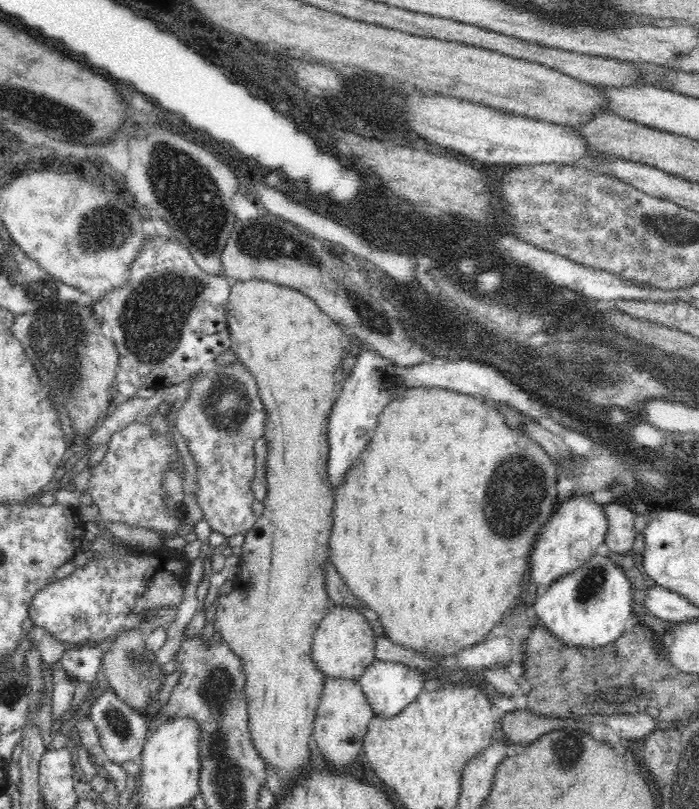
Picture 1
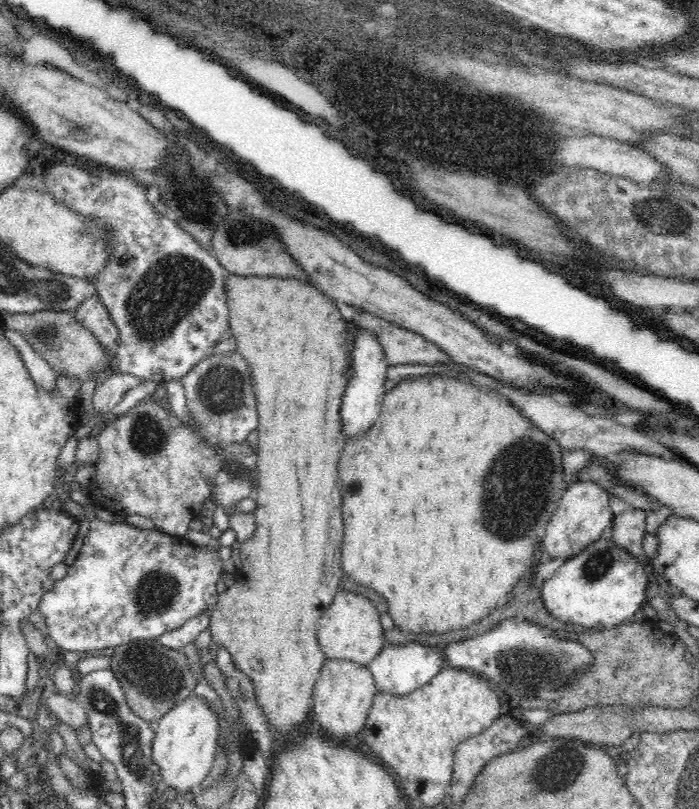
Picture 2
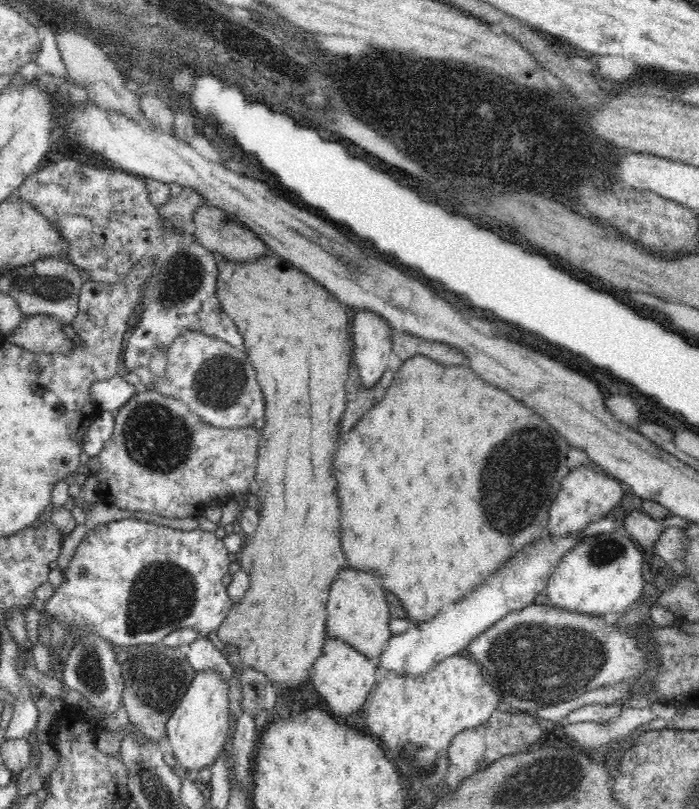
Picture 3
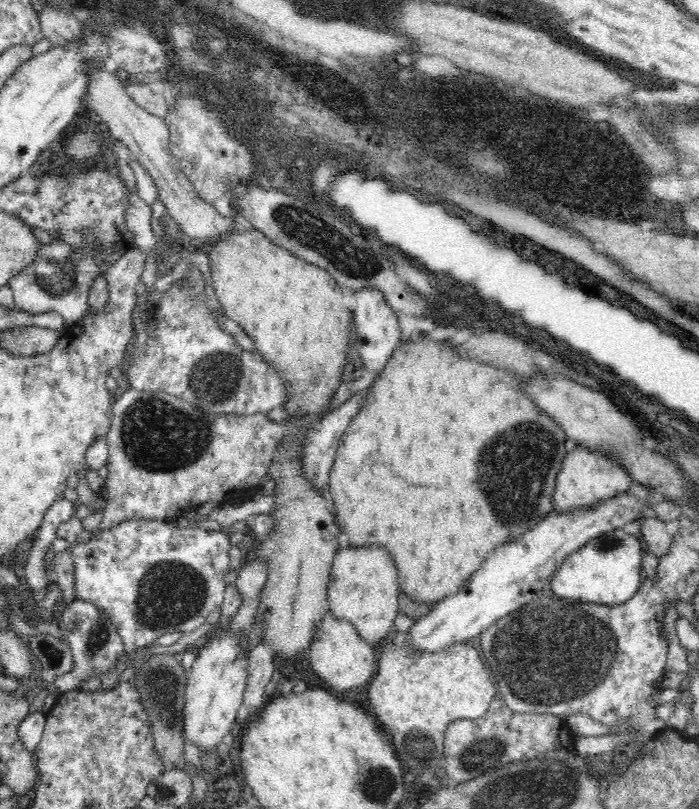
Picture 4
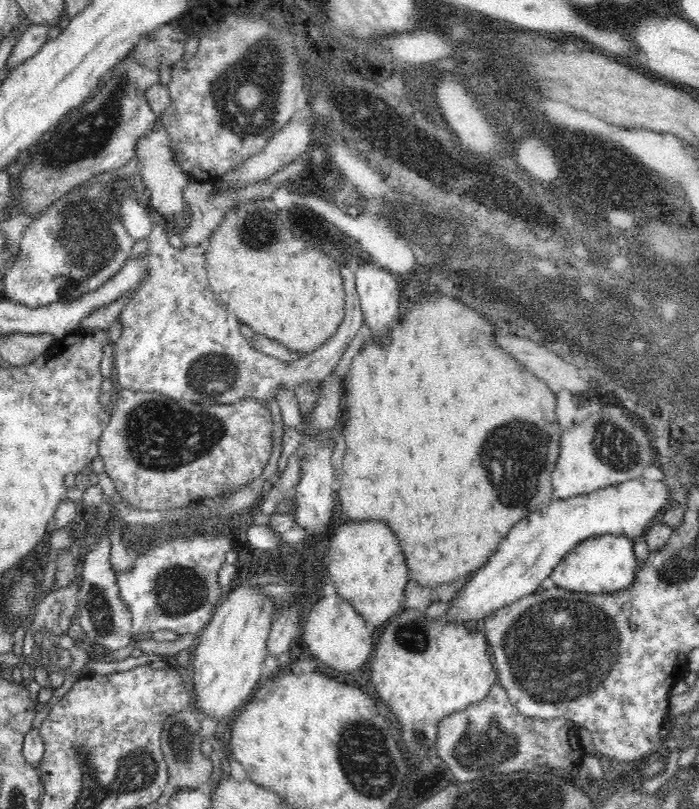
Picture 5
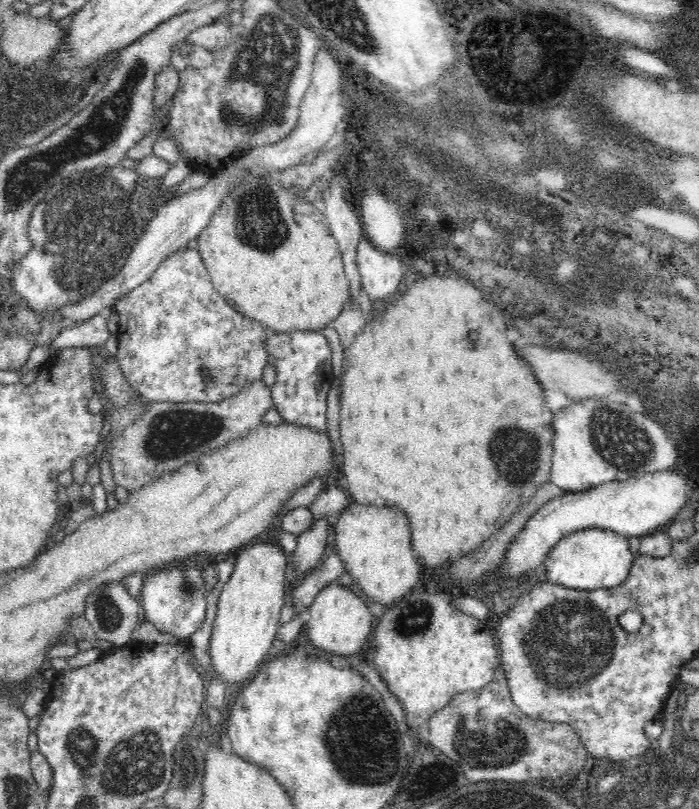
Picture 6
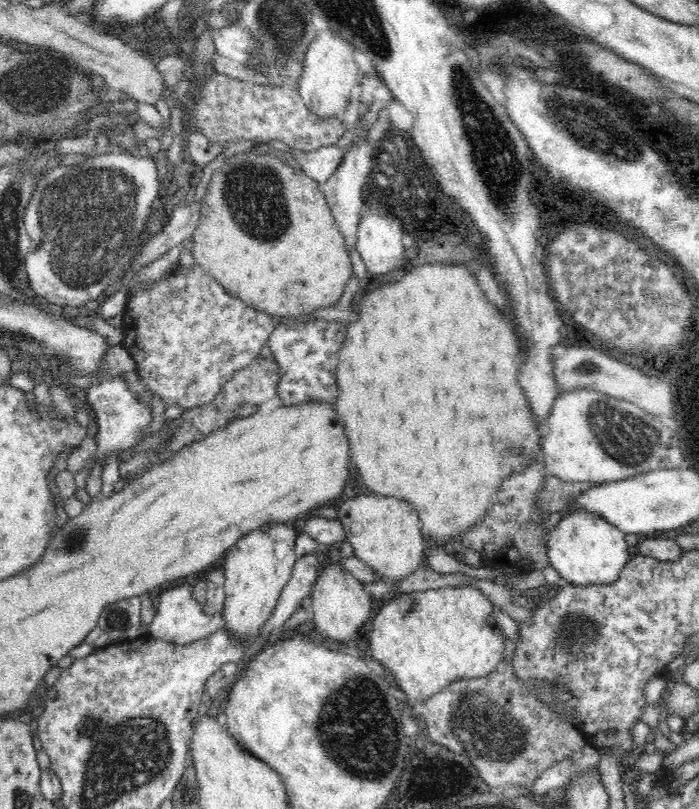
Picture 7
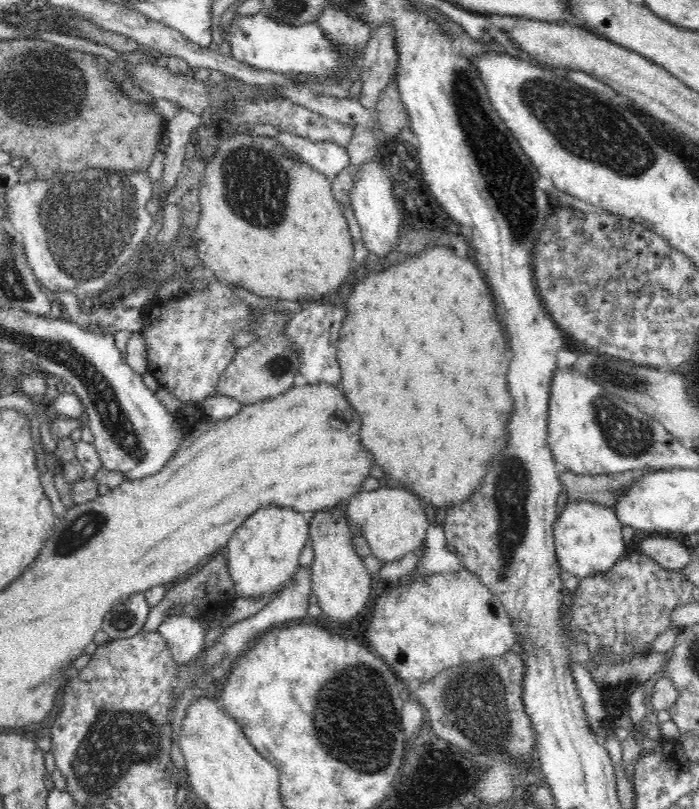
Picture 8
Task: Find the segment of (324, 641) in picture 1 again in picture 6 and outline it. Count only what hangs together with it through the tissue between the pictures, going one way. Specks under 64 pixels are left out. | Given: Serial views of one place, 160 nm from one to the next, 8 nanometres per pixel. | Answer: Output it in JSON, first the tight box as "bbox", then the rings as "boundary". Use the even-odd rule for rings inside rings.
{"bbox":[333,502,422,607],"boundary":[[[352,502],[335,520],[334,526],[336,542],[333,550],[370,602],[390,607],[413,592],[422,569],[412,549],[412,530],[408,526],[408,518],[404,518],[402,510],[374,508],[370,504]]]}

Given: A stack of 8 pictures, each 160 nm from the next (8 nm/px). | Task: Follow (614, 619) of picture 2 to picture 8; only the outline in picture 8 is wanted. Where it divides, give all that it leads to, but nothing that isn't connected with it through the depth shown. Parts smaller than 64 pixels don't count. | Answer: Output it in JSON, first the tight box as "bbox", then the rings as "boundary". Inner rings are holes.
{"bbox":[554,501,627,579],"boundary":[[[569,501],[554,528],[556,557],[564,573],[582,579],[608,572],[627,549],[622,527],[612,507],[596,502]]]}

